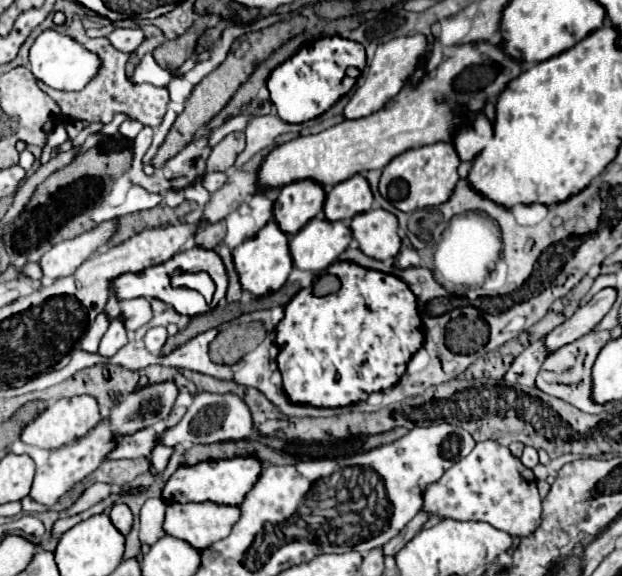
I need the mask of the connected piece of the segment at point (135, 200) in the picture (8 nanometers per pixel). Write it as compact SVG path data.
M131 186L127 192L125 202L117 208L121 210L119 214L127 214L127 212L139 212L139 210L147 210L157 206L163 200L161 194L149 194L147 190L143 190L141 186Z

